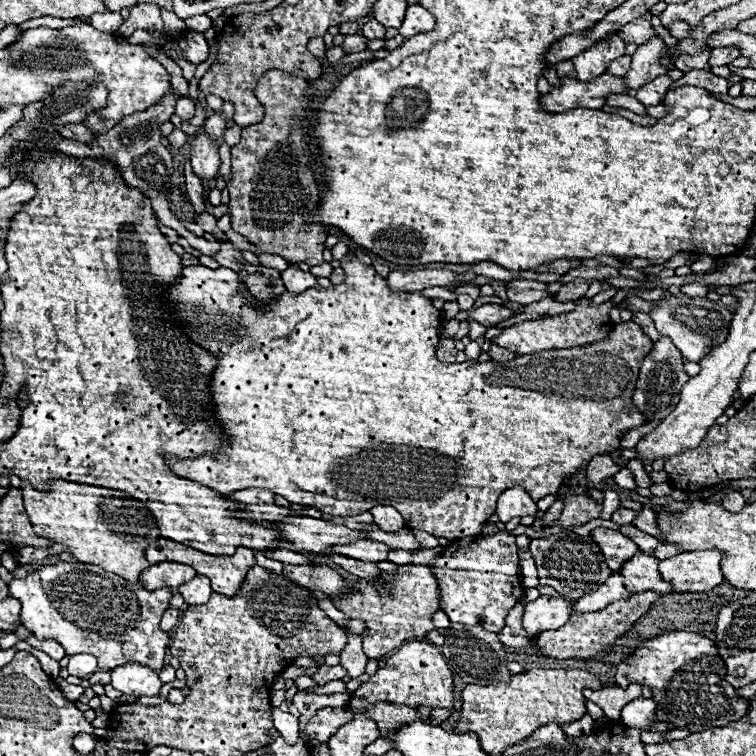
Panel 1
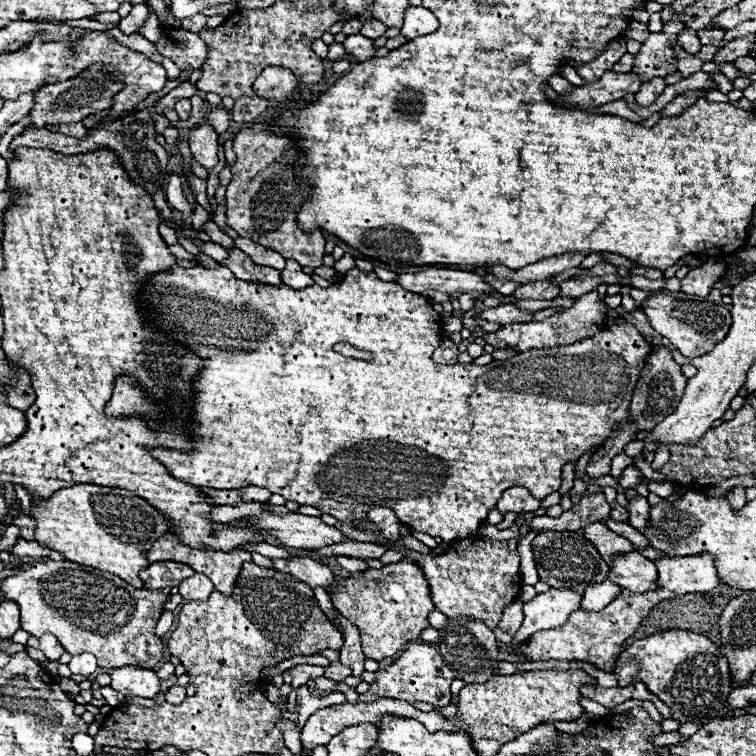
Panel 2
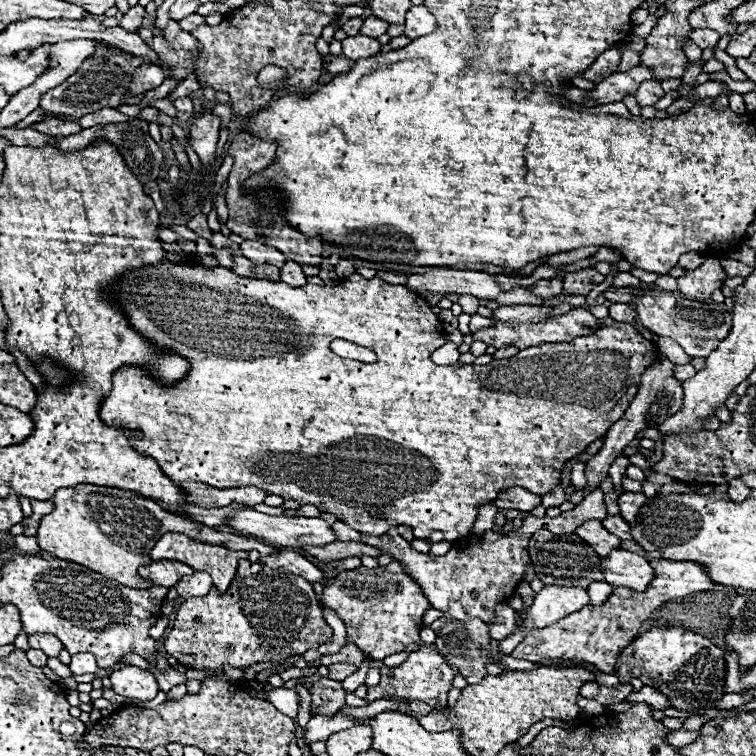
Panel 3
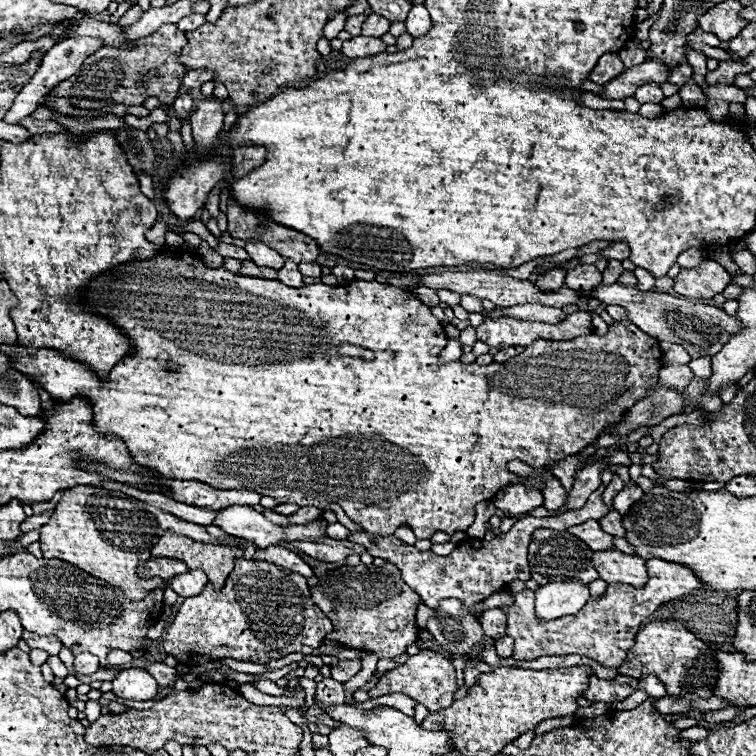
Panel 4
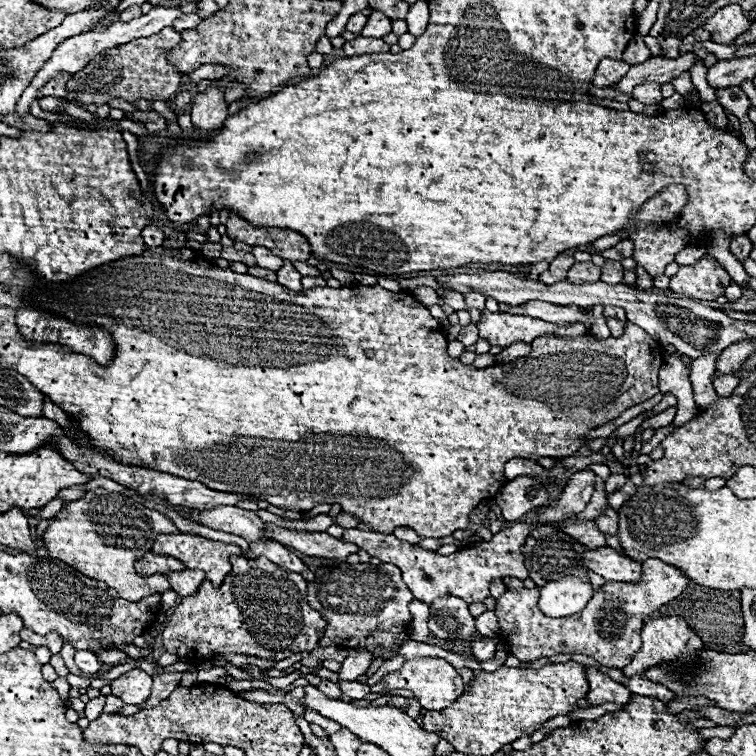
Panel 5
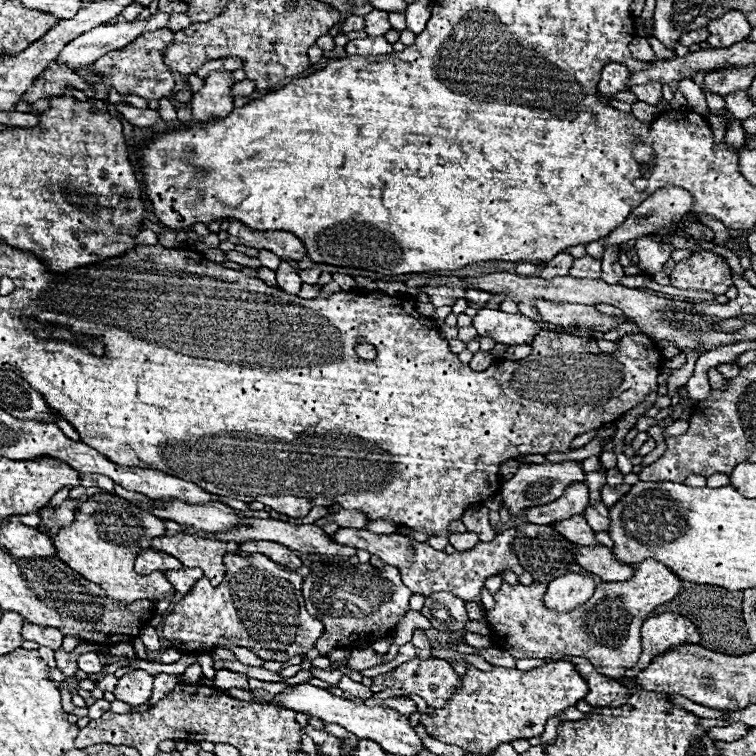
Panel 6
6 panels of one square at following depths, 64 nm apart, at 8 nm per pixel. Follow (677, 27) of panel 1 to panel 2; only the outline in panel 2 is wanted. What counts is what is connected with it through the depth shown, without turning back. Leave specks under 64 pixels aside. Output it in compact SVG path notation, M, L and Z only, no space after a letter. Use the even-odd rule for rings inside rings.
M686 28L680 36L678 36L678 44L688 52L688 54L698 54L700 52L700 48L702 48L702 44L698 42L698 36L696 36L696 30L692 30L692 28Z

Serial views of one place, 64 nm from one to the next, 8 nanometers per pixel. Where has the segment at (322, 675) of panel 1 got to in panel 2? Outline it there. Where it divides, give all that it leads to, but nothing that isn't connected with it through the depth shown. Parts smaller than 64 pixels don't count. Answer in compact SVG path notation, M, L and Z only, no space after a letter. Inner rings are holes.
M332 662L330 666L326 666L326 674L324 678L330 678L330 680L336 680L336 682L342 682L346 676L352 674L352 668L346 666L346 664L340 664L340 662Z

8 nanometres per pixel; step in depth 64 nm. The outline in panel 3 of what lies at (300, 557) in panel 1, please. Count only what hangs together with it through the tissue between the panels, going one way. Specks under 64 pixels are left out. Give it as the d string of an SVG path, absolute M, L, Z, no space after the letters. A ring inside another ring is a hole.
M78 484L74 488L60 488L54 494L54 510L42 516L37 530L37 543L48 554L60 560L74 560L118 584L134 590L146 590L154 584L138 576L138 568L150 564L150 548L166 532L180 532L188 538L222 544L234 550L258 550L260 554L272 554L276 548L256 542L254 538L238 536L232 532L214 532L208 526L198 528L198 524L162 510L156 502L138 498L130 490L118 488L98 488L92 484Z

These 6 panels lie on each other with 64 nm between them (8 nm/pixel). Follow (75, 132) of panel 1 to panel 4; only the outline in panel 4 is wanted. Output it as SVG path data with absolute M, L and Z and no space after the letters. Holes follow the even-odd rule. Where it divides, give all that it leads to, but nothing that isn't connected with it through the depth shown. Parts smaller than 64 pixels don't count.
M26 116L26 120L22 120L20 126L26 126L32 134L58 134L64 130L64 126L60 126L54 120L36 120L30 116Z

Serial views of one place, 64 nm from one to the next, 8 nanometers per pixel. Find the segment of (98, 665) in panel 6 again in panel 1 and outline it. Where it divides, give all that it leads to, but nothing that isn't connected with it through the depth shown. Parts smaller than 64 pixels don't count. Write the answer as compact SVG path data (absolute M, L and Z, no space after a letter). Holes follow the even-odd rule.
M76 654L76 656L70 656L70 662L68 662L68 672L72 676L78 676L78 678L86 678L90 674L94 674L98 670L96 666L96 658L90 656L90 654Z

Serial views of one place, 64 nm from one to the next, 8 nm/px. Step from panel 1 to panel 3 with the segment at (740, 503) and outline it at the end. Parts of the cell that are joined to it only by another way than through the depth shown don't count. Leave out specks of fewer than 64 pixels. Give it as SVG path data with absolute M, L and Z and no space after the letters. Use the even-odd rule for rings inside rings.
M734 478L734 480L728 484L728 494L730 494L730 498L732 498L734 502L746 500L746 498L750 496L750 492L752 492L752 488L746 486L740 478Z

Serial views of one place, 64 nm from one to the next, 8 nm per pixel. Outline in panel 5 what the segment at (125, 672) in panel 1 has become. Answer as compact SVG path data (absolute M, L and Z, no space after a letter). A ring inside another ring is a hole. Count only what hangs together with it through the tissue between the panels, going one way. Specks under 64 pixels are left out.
M136 668L128 674L122 674L112 682L112 694L122 698L126 704L144 704L152 690L152 676Z

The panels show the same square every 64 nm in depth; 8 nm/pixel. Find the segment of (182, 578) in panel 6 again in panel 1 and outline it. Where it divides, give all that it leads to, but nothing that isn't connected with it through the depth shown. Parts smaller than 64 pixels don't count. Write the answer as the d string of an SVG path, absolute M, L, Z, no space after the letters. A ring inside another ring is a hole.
M194 576L194 580L188 580L186 584L182 584L178 588L178 592L184 596L186 604L206 604L210 600L212 588L210 588L210 580L206 580L206 576Z

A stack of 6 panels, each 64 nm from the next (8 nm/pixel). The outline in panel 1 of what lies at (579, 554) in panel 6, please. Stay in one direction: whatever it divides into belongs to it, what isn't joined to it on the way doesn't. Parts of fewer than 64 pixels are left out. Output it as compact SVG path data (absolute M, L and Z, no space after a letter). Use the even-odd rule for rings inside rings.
M642 552L626 560L626 564L622 564L622 568L614 574L620 574L624 578L624 586L634 594L640 594L646 590L652 590L656 594L672 592L672 586L660 578L658 560Z

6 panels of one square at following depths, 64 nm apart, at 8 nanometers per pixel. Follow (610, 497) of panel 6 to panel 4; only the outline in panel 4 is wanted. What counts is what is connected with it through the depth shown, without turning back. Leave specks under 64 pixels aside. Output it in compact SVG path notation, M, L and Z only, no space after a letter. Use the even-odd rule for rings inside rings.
M632 484L632 486L628 486L628 488L620 490L620 492L614 496L612 506L614 506L614 510L616 510L616 512L626 514L626 512L630 510L630 506L632 506L636 500L640 500L640 496L642 496L642 494L644 494L644 492L642 492L636 484Z

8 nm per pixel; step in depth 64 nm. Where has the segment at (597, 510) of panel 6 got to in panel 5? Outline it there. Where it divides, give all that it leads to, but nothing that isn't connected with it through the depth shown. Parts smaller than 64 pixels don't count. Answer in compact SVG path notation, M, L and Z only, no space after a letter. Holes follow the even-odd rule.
M604 508L604 510L602 510L602 516L594 518L594 524L598 526L600 532L616 534L616 530L618 530L618 516L616 516L616 510Z

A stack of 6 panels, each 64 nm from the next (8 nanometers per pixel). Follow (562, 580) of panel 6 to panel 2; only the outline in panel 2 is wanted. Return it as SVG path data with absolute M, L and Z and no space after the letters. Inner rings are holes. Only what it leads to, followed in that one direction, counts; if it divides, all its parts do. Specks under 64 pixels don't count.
M550 588L548 592L536 594L530 602L524 604L524 622L508 646L516 648L518 642L524 642L534 632L564 624L572 612L580 610L580 602L582 602L580 592L560 588Z

